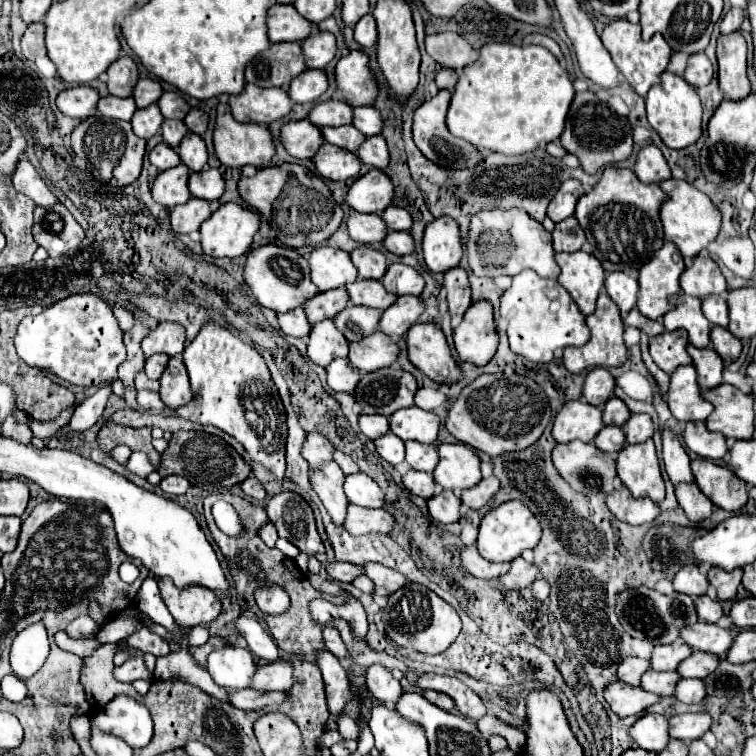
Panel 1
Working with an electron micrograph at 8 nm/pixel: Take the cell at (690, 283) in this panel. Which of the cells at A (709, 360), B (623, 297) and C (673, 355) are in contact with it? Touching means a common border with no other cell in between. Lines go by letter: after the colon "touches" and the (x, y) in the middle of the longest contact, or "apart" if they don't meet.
A: apart
B: apart
C: apart

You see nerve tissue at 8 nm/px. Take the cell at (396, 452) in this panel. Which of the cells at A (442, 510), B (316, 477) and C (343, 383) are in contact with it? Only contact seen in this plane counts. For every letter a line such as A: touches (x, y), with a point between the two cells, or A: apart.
A: apart
B: apart
C: apart

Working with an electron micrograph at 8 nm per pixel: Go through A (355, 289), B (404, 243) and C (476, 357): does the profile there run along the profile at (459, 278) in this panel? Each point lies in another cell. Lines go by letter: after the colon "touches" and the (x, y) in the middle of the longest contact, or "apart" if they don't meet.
A: apart
B: apart
C: touches (464, 312)

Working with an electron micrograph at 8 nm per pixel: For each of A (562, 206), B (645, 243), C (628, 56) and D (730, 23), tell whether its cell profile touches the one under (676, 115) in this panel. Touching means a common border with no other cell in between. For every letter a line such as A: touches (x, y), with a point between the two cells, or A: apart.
A: apart
B: apart
C: touches (655, 84)
D: apart

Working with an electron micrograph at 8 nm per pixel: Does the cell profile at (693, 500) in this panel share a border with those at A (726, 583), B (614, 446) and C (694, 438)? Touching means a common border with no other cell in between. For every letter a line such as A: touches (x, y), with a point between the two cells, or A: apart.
A: apart
B: apart
C: apart

